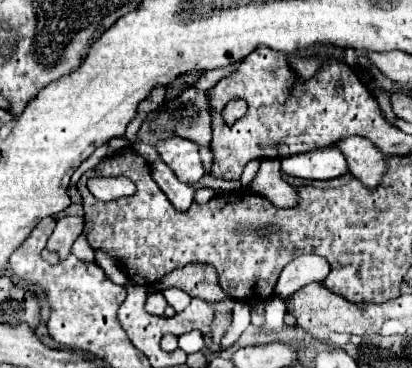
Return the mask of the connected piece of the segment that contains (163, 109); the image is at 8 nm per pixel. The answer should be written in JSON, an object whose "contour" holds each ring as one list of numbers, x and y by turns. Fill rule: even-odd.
{"contour":[[196,86,186,88,180,96,164,100,162,106,148,114,142,124,148,124,152,132,166,128,166,136,180,136,196,142,198,146,210,146,212,142,212,108,206,90]]}

